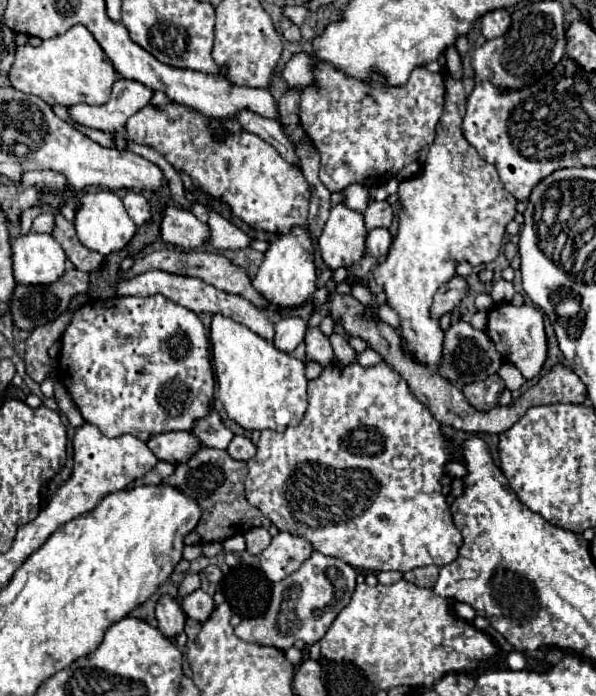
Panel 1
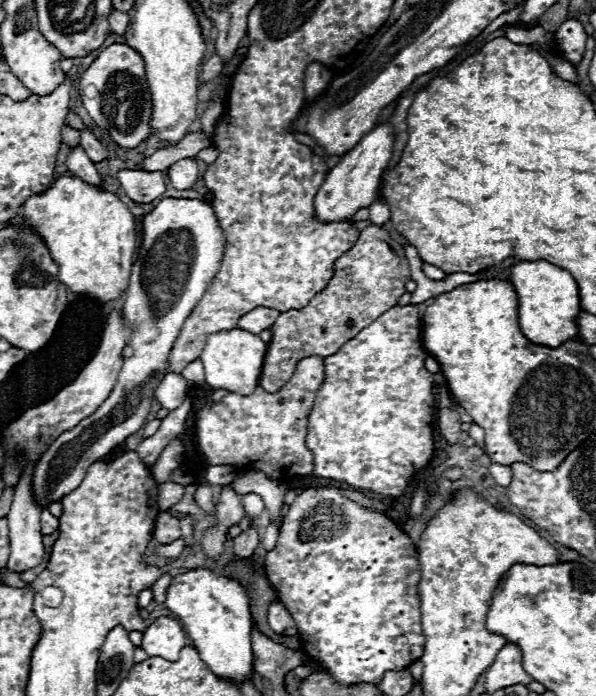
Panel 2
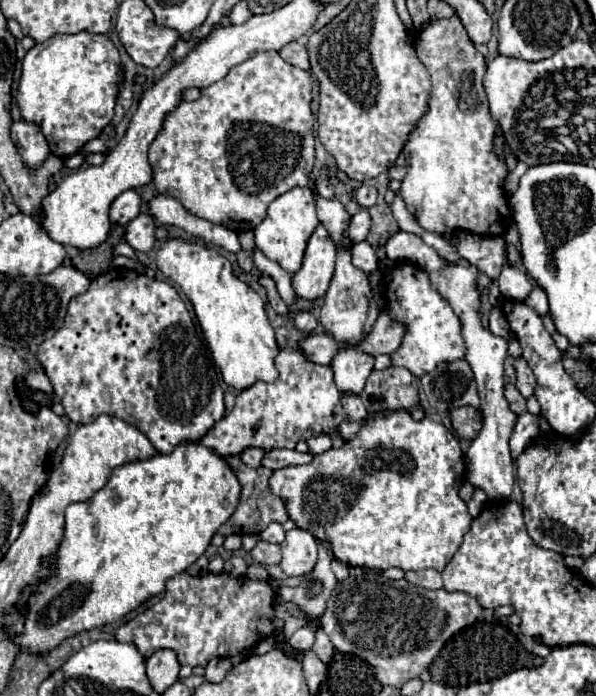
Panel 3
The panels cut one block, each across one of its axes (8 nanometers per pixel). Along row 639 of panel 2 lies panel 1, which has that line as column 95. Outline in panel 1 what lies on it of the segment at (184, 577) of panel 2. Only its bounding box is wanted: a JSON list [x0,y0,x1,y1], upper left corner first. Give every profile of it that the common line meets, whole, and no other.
[74,190,136,254]

